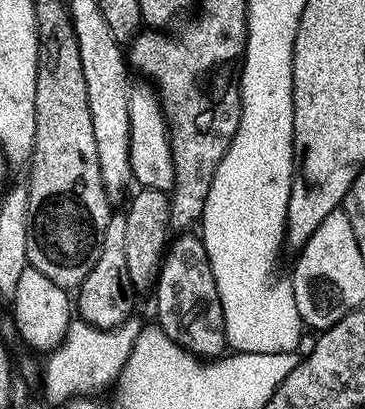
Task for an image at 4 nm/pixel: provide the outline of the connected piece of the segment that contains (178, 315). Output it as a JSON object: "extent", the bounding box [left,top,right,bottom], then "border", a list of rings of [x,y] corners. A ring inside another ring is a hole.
{"extent":[155,233,227,357],"border":[[[197,233],[178,235],[181,236],[168,244],[161,261],[161,271],[157,274],[155,323],[171,341],[177,342],[190,354],[198,357],[217,357],[227,347],[225,322],[205,242]]]}

